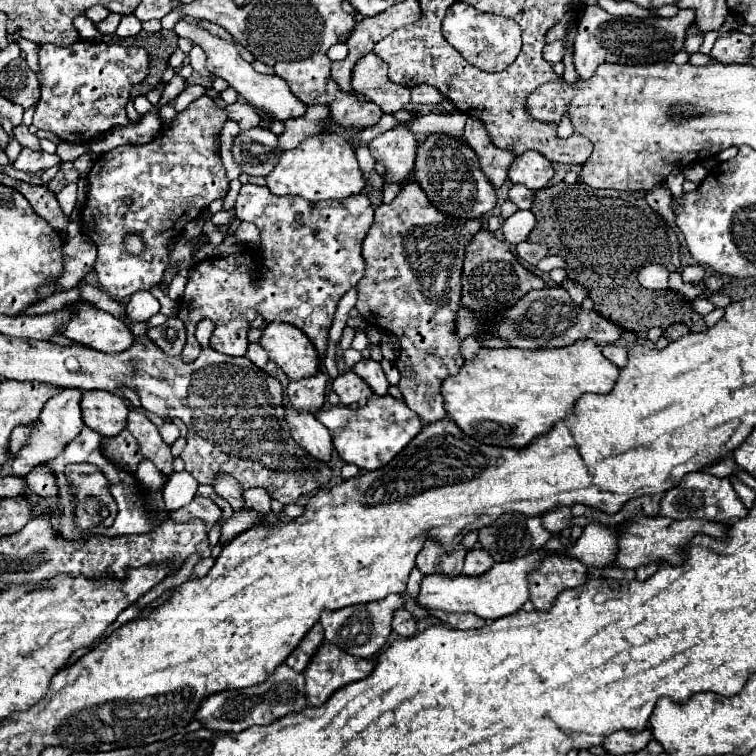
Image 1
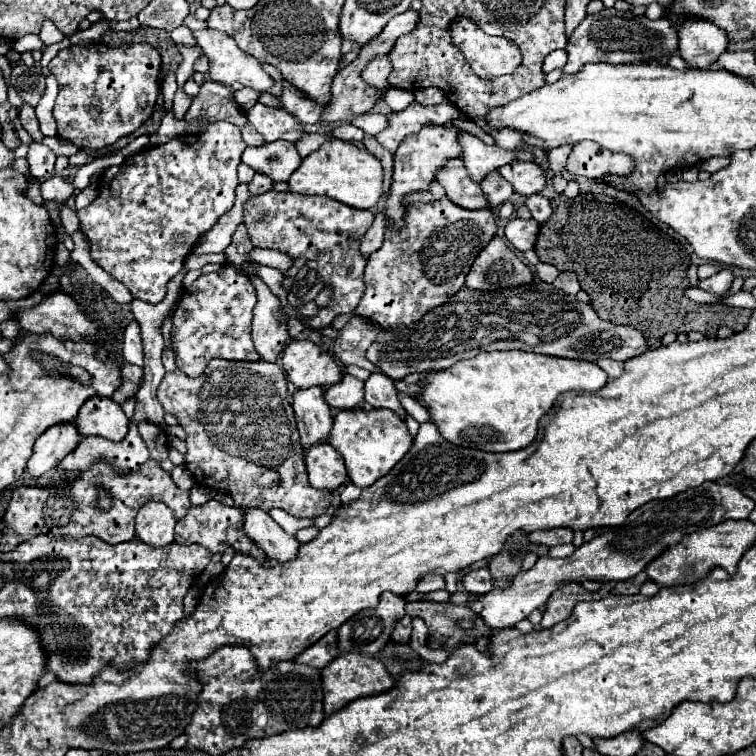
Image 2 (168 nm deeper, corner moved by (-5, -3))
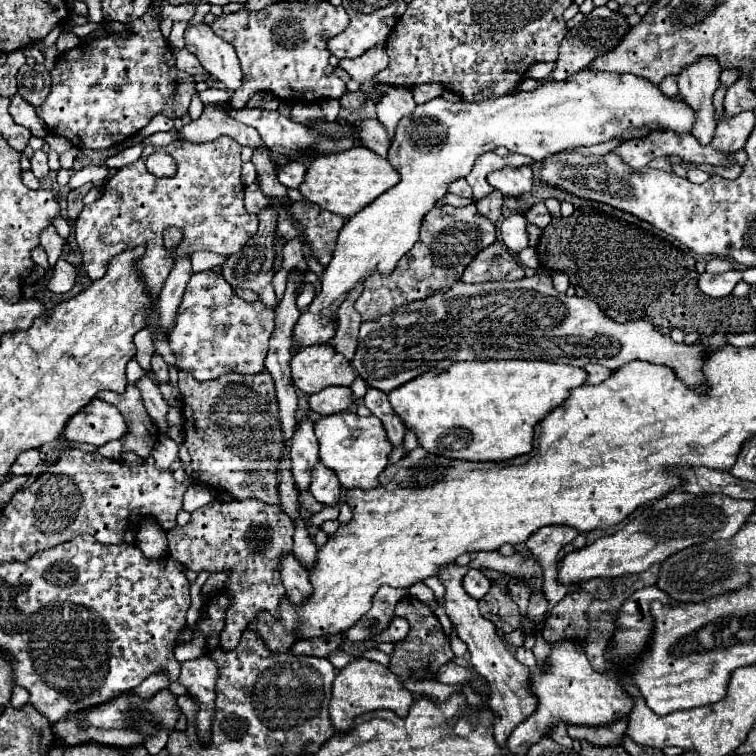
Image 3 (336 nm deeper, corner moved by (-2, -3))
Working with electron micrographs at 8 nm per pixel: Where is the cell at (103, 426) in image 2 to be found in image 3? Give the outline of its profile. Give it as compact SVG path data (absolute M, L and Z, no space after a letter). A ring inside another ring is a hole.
M93 398L83 410L67 420L63 436L69 442L87 442L103 446L111 440L123 438L127 432L125 418L119 410L99 398Z

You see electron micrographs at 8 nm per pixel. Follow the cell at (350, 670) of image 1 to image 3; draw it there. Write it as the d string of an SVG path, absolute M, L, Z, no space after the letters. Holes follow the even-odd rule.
M353 660L349 666L339 670L333 682L333 698L329 702L329 714L335 730L349 732L355 726L355 718L375 712L375 710L391 710L399 716L405 716L413 704L411 692L403 686L403 682L385 666L371 660Z

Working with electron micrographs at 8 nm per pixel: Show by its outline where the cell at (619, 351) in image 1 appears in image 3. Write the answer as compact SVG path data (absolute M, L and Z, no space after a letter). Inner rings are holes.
M587 364L585 372L587 372L587 382L589 384L601 384L605 378L611 376L611 370L607 370L607 368L599 366L599 364Z

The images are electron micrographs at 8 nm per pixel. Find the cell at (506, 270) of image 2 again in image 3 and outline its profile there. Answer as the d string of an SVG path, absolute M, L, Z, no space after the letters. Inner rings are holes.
M495 242L489 248L481 250L471 260L461 280L463 282L491 282L491 280L519 280L523 276L525 276L523 268L509 254L509 250L501 242Z

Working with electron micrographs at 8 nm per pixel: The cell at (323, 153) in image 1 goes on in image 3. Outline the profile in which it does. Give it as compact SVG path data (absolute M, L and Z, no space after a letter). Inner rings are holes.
M353 146L347 152L315 158L309 164L305 182L301 184L299 192L305 196L305 200L315 202L323 210L329 210L343 218L351 218L363 206L371 204L377 196L381 196L385 190L393 188L399 180L401 180L399 172L389 164L387 158L371 152L365 146Z

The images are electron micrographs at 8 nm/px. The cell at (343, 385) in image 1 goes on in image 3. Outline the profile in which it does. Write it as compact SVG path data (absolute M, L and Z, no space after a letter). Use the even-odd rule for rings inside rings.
M331 386L309 396L309 408L321 416L345 412L351 408L351 404L353 404L351 388L341 388L341 386Z

